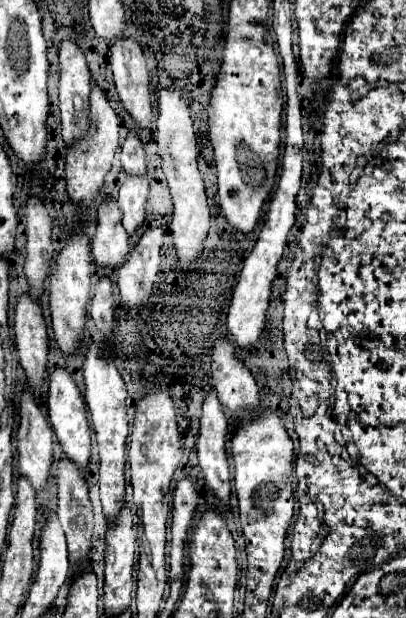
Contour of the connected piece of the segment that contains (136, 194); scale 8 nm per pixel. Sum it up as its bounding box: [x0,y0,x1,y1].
[119,176,149,236]

